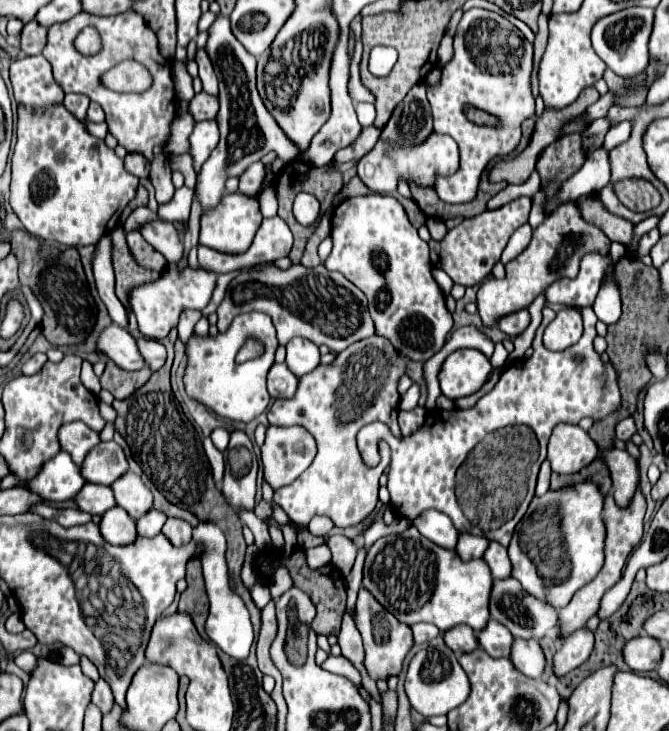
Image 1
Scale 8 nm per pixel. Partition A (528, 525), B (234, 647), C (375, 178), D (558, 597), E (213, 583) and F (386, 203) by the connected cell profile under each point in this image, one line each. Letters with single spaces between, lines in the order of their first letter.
A D
B E
C
F

